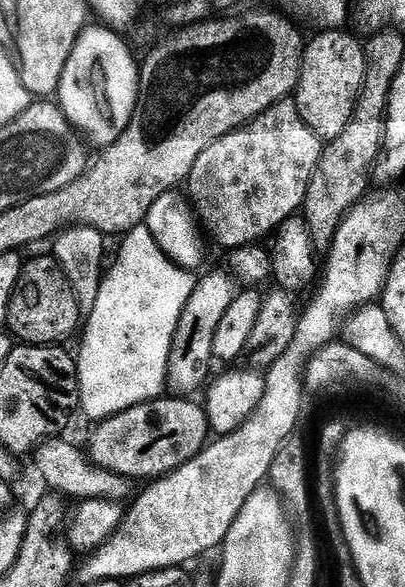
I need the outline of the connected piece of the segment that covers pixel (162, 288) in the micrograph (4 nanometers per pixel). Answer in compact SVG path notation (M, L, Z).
M146 223L140 224L137 227L133 227L131 231L127 232L120 241L120 248L115 260L115 264L108 267L108 270L104 273L101 279L99 288L99 295L95 302L93 311L87 314L84 326L83 326L83 340L81 342L80 350L77 350L77 375L80 378L80 409L82 413L85 412L93 422L100 422L107 420L112 416L117 416L121 412L125 412L130 409L131 406L146 404L150 400L158 399L166 389L168 383L168 369L170 360L170 350L174 342L175 330L178 328L179 318L182 317L183 308L190 301L191 294L194 293L194 286L196 284L196 275L189 273L188 269L185 269L182 265L174 263L169 256L165 255L165 252L161 248L161 244L158 243L154 237L152 227Z

